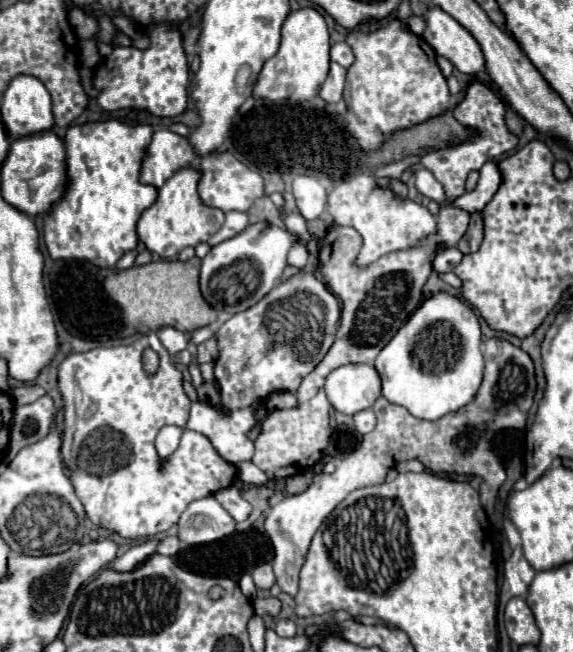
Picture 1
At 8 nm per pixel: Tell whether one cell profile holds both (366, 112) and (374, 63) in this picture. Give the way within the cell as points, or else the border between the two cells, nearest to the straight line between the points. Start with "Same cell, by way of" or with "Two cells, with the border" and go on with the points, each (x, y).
Same cell, by way of (371, 119)

